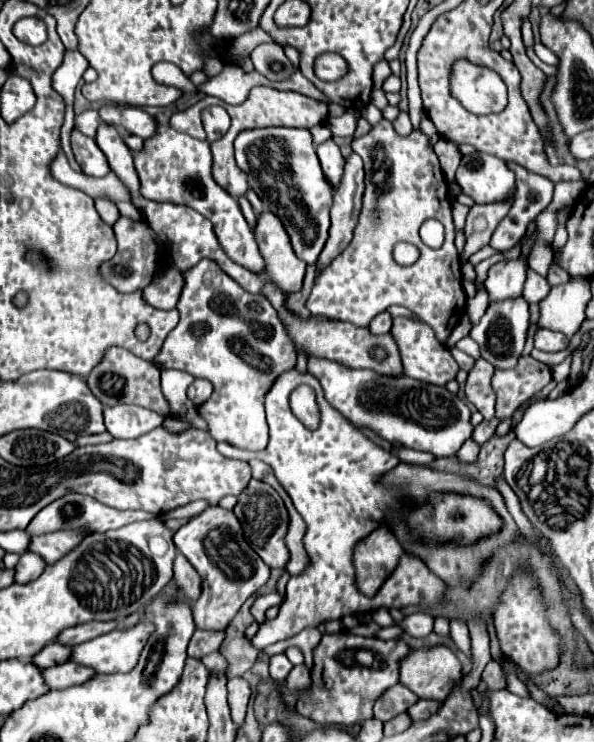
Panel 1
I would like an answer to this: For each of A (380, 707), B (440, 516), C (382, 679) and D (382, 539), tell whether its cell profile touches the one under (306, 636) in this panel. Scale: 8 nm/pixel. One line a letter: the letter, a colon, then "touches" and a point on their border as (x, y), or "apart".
A: apart
B: touches (290, 637)
C: touches (313, 652)
D: apart

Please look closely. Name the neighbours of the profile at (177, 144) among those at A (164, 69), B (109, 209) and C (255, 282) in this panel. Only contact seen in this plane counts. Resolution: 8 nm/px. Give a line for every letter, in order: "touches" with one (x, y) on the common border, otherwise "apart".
A: apart
B: apart
C: touches (251, 271)

